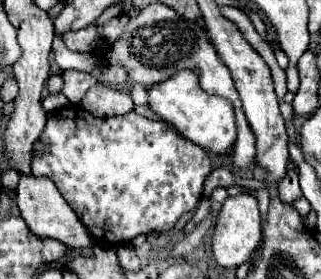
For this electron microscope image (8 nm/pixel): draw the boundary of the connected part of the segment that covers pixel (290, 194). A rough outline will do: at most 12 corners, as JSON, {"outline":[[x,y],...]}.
{"outline":[[291,159],[287,165],[287,177],[277,183],[279,197],[293,203],[303,197],[299,187],[299,173]]}

